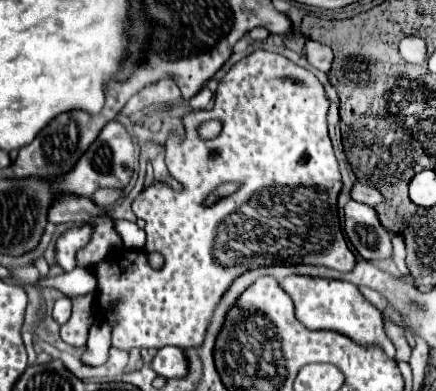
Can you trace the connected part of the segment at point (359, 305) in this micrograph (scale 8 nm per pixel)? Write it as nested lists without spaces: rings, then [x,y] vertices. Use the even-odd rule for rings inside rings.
[[[291,275],[281,283],[281,287],[293,299],[295,315],[307,329],[329,329],[345,337],[349,335],[351,341],[357,341],[359,345],[381,347],[391,359],[395,359],[396,349],[383,329],[383,313],[371,305],[353,283]]]

